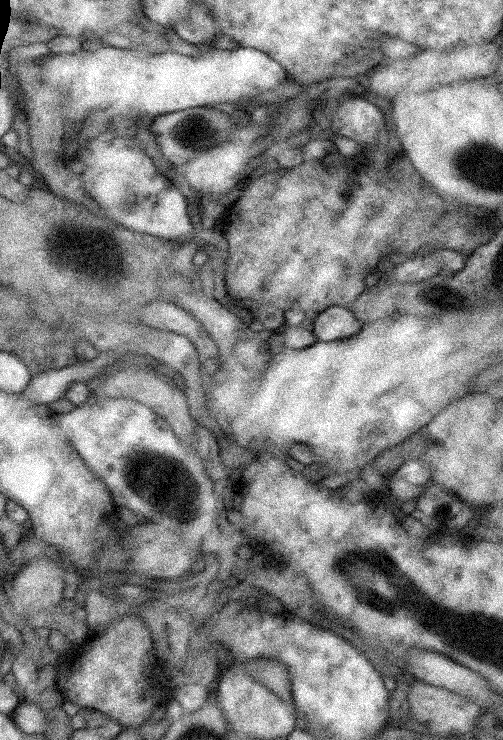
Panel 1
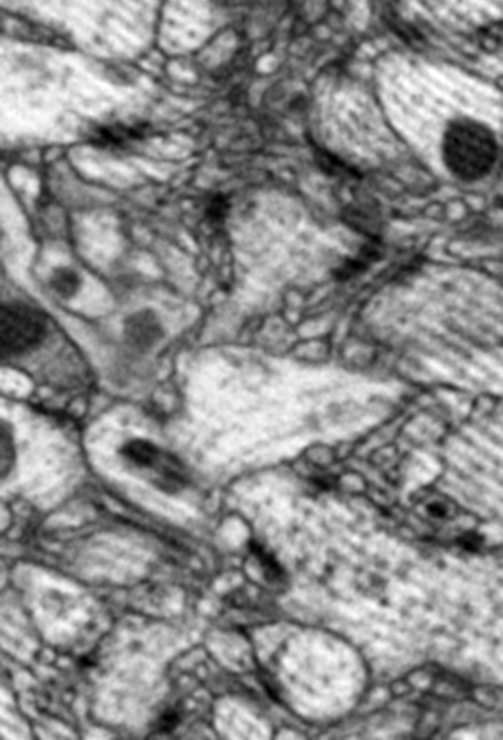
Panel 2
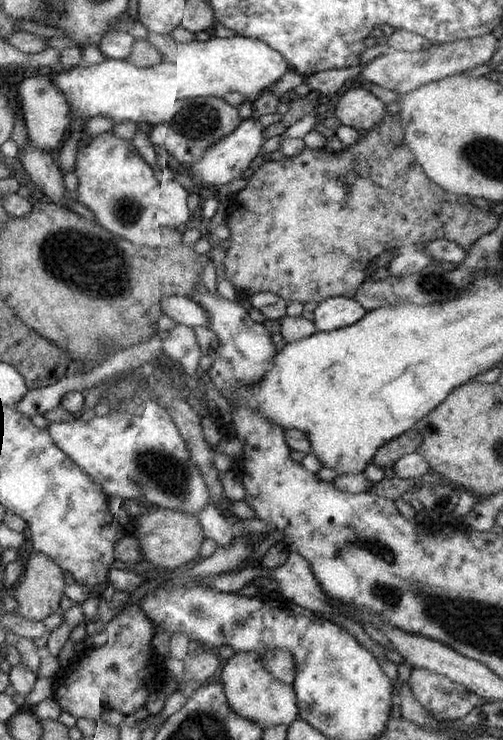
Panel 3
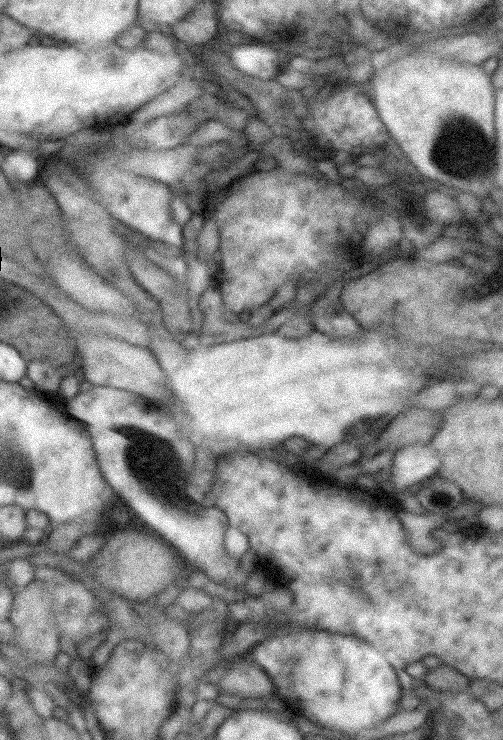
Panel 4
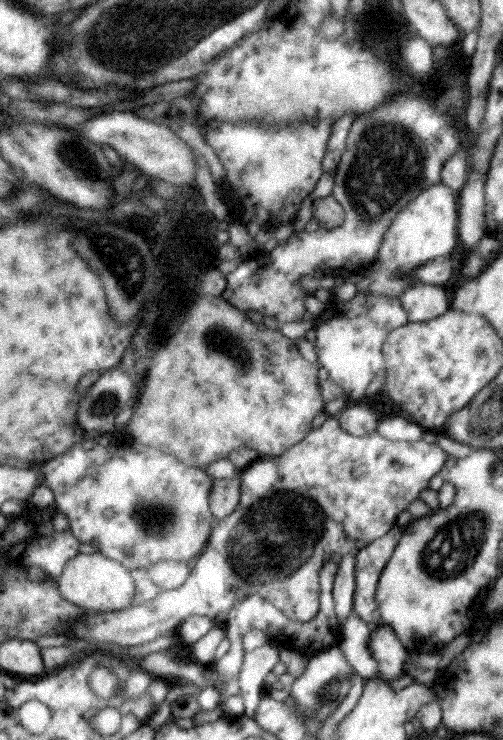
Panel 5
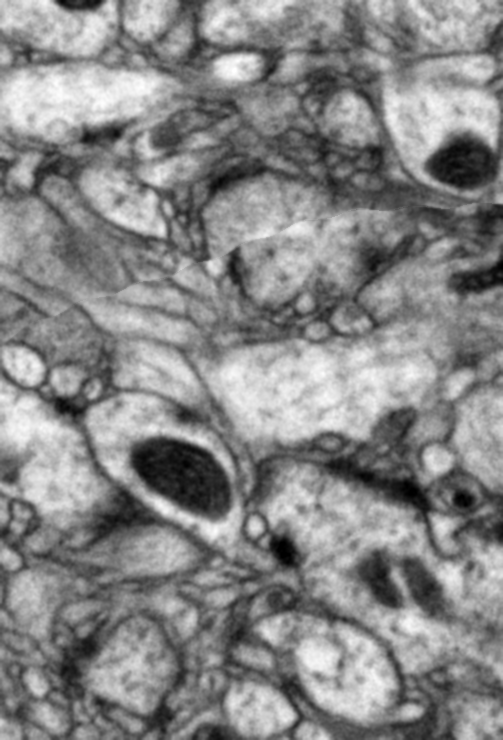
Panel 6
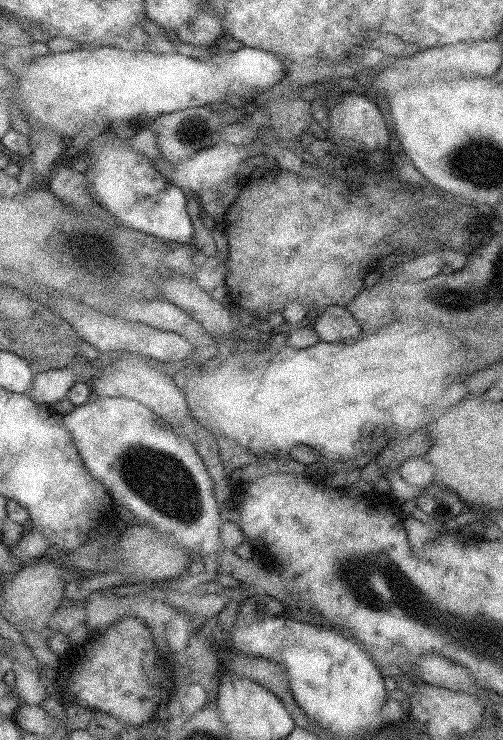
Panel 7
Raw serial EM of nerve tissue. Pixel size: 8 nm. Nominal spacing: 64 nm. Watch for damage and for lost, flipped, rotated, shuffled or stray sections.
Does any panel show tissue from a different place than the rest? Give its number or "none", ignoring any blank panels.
5

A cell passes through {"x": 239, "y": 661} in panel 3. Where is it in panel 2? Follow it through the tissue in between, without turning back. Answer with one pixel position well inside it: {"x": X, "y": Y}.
{"x": 242, "y": 730}

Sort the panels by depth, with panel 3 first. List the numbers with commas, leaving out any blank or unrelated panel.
3, 1, 7, 6, 4, 2

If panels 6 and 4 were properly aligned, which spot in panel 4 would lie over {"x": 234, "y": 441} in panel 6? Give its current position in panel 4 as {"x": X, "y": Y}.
{"x": 194, "y": 431}

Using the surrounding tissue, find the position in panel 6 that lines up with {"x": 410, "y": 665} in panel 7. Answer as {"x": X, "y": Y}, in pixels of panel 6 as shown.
{"x": 432, "y": 666}

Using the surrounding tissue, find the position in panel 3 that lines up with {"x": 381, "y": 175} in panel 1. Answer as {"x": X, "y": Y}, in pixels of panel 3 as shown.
{"x": 382, "y": 164}

